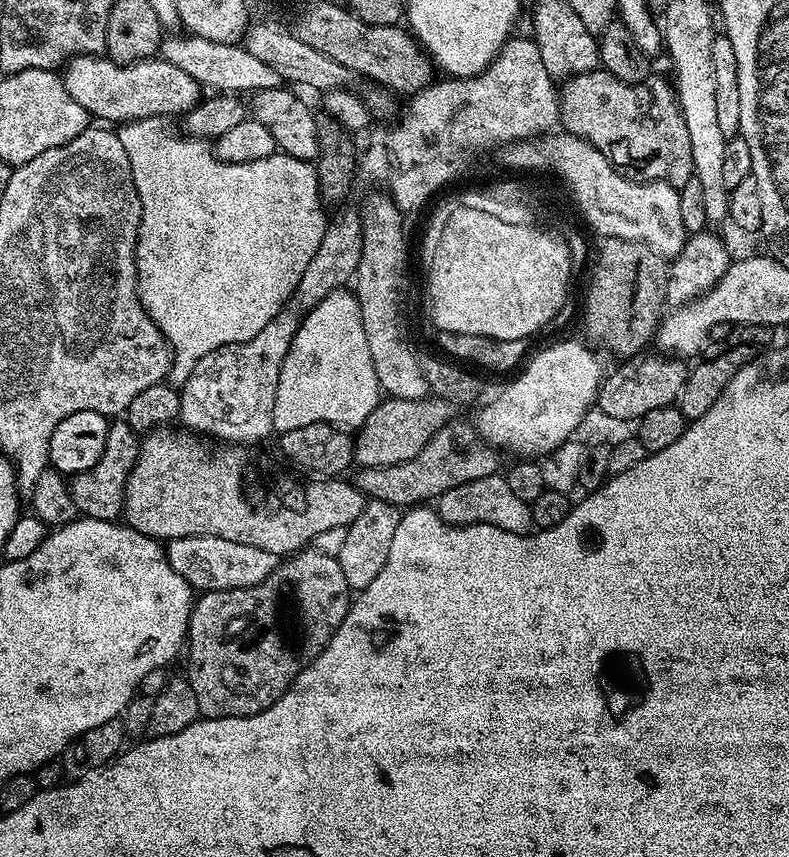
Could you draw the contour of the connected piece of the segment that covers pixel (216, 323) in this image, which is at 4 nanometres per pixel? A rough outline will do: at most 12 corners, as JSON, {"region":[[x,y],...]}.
{"region":[[118,135],[171,383],[254,338],[328,229],[315,167]]}

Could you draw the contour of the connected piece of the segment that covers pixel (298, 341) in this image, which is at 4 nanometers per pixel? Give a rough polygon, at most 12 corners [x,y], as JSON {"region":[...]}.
{"region":[[355,295],[300,322],[272,427],[356,430],[380,379]]}

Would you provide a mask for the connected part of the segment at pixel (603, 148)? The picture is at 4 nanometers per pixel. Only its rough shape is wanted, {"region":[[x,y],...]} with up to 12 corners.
{"region":[[597,70],[563,81],[563,131],[631,180],[693,176],[676,89]]}

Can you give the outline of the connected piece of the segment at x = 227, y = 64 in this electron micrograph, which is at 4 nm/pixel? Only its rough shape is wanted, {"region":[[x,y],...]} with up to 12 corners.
{"region":[[174,32],[161,59],[224,94],[279,88],[240,44]]}

